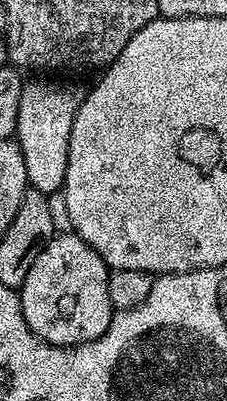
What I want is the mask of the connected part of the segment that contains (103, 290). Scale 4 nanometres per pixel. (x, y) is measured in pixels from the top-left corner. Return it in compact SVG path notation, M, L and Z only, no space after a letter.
M74 231L66 232L56 235L41 255L37 255L33 267L29 267L29 275L25 275L25 283L18 290L19 302L25 323L29 323L31 330L43 341L51 345L84 345L96 341L107 330L113 316L109 303L109 266Z

